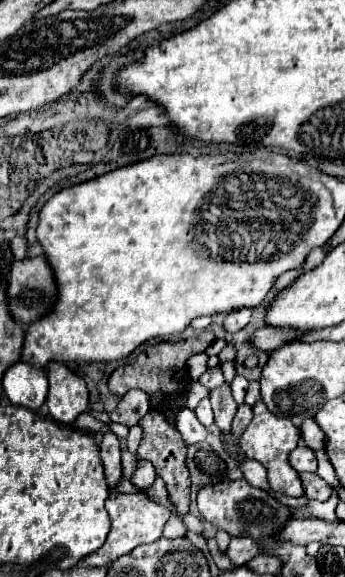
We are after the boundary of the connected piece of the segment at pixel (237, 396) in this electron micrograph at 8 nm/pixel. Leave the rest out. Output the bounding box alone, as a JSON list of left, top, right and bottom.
[231,375,249,405]

